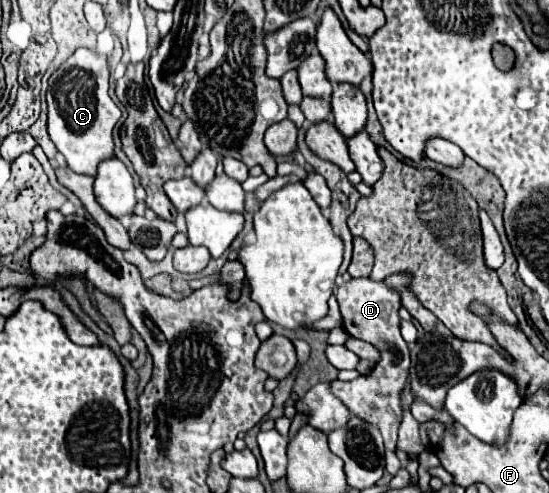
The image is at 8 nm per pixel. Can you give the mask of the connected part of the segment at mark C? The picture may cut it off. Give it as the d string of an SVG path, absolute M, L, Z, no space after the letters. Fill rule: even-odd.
M79 48L49 78L47 130L51 142L65 156L67 166L77 174L93 174L103 158L115 156L113 128L121 118L119 106L109 98L109 68L103 56Z

